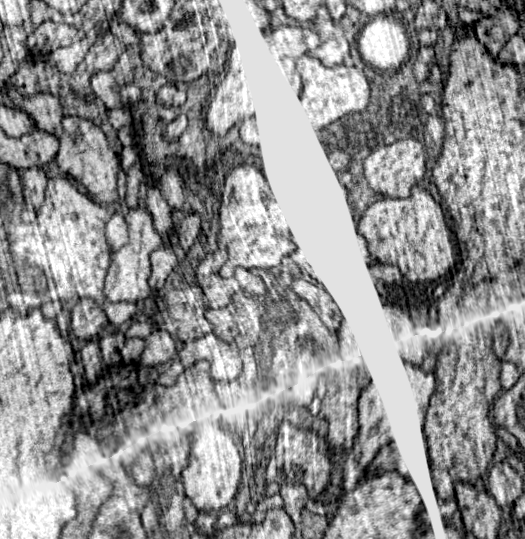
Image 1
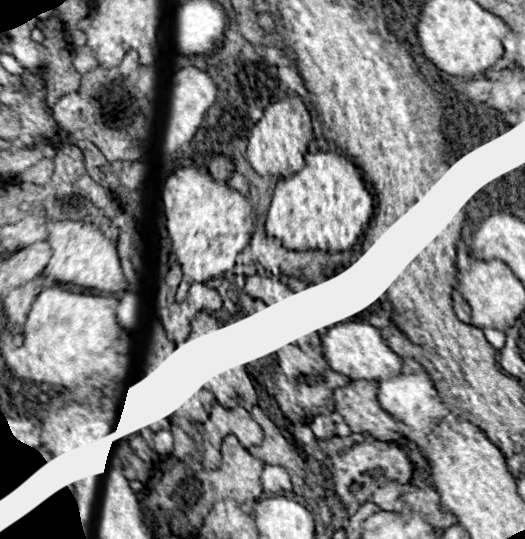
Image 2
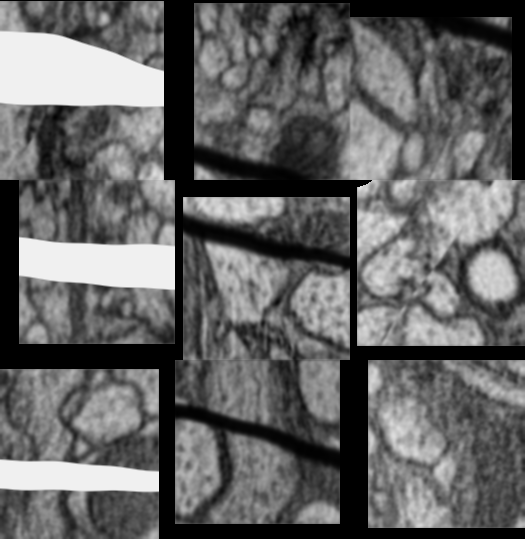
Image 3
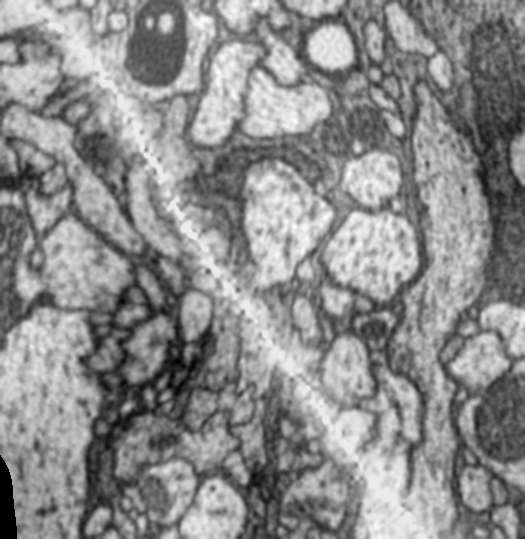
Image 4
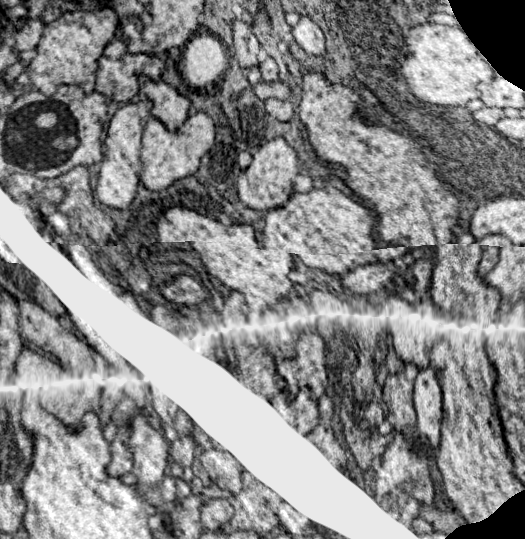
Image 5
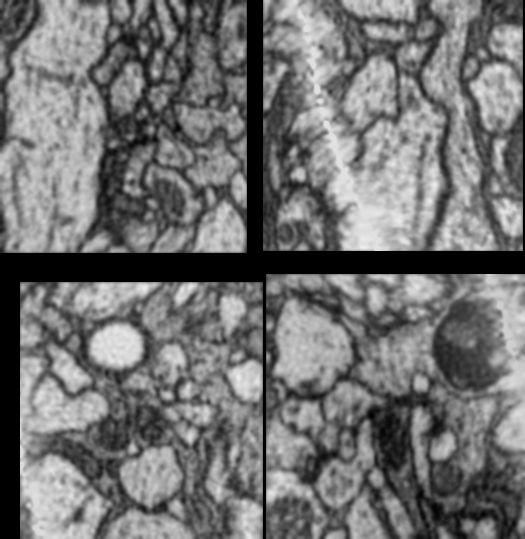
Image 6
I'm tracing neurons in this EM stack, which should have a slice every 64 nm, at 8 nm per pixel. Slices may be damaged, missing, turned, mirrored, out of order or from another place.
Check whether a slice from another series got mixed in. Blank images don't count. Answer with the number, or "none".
none

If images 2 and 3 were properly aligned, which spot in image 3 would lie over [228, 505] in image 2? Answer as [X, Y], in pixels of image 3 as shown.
[118, 150]

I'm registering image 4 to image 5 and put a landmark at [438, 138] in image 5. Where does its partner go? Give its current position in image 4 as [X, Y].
[507, 223]

